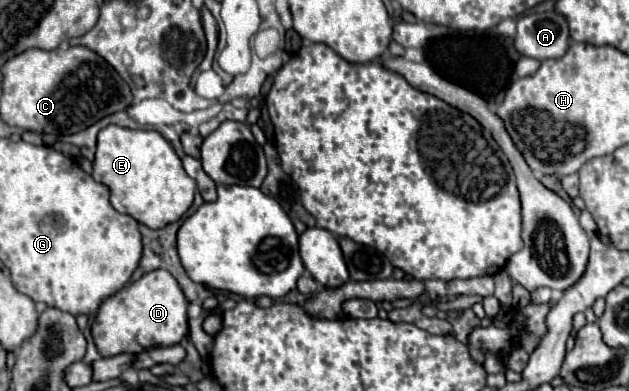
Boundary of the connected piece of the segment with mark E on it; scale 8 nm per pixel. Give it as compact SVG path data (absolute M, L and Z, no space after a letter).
M108 125L98 133L92 177L110 189L110 203L116 211L134 217L138 223L150 229L162 229L170 223L176 223L190 209L196 193L196 183L186 175L180 157L158 131L126 129L120 125Z

